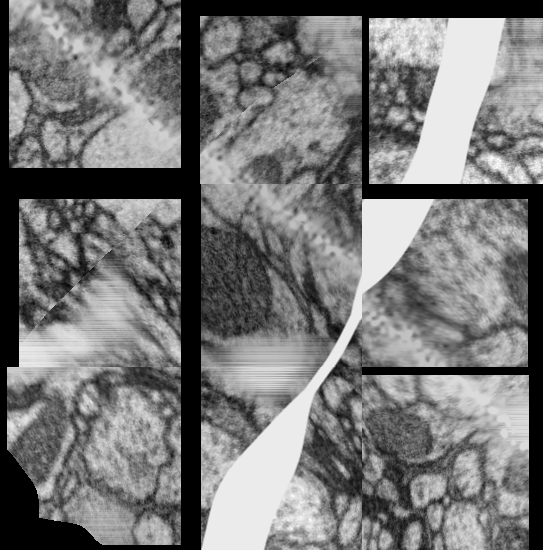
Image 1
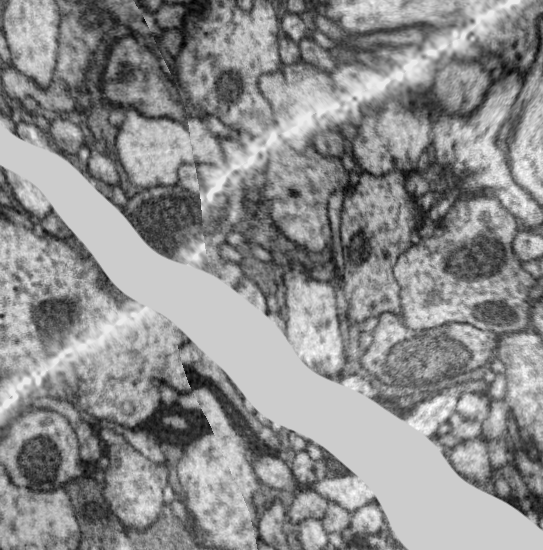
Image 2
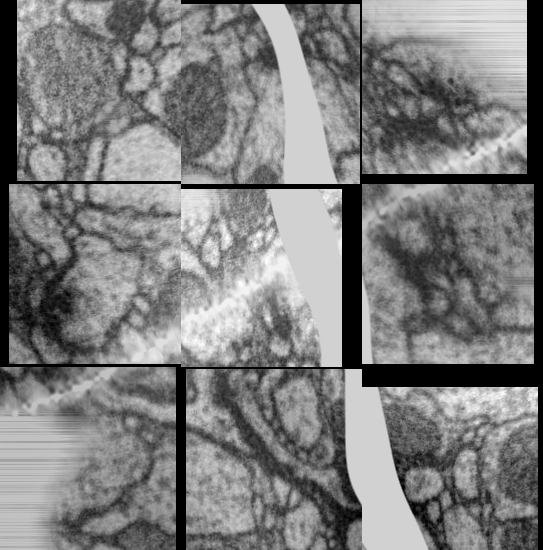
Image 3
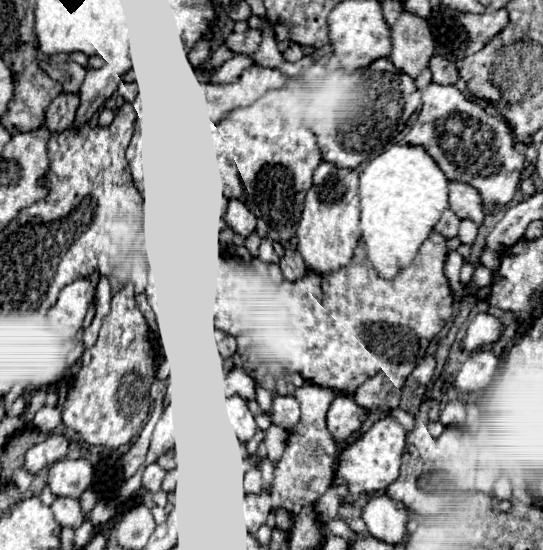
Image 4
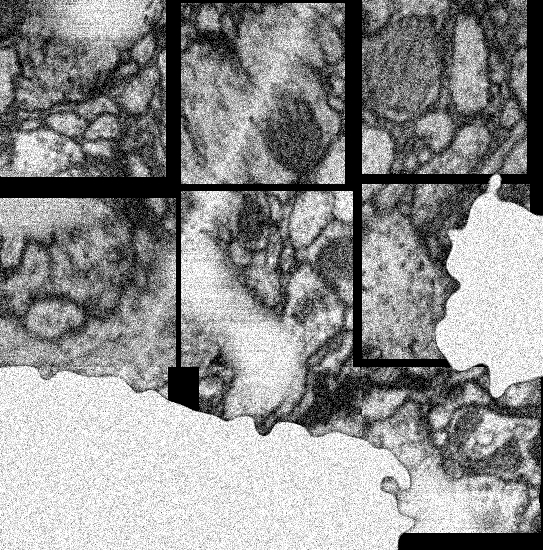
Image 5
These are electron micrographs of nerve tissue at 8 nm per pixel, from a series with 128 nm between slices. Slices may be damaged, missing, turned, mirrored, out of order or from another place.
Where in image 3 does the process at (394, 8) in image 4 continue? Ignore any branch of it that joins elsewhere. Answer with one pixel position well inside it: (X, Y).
(174, 33)

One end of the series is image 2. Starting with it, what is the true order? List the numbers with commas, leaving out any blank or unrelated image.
2, 5, 3, 1, 4

